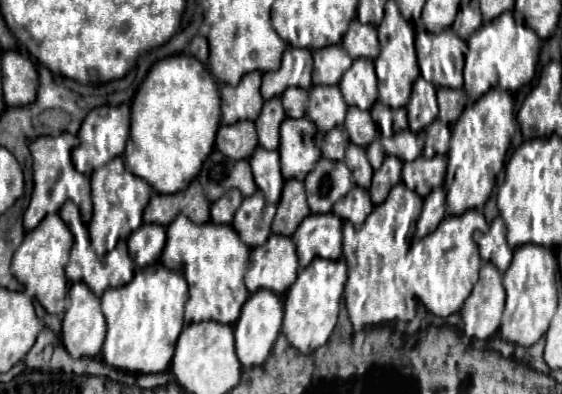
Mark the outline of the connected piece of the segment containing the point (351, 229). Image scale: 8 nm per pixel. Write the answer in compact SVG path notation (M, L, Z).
M400 182L390 190L386 202L374 206L374 212L366 218L366 224L356 228L348 220L344 221L342 256L346 258L348 268L344 300L354 330L396 319L411 321L415 317L416 307L422 303L410 292L404 276L410 245L420 239L410 229L421 212L422 204L422 198Z

